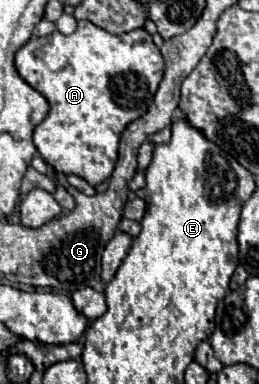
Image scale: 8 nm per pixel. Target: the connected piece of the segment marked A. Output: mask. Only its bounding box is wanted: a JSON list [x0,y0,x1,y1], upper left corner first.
[16,21,164,187]

